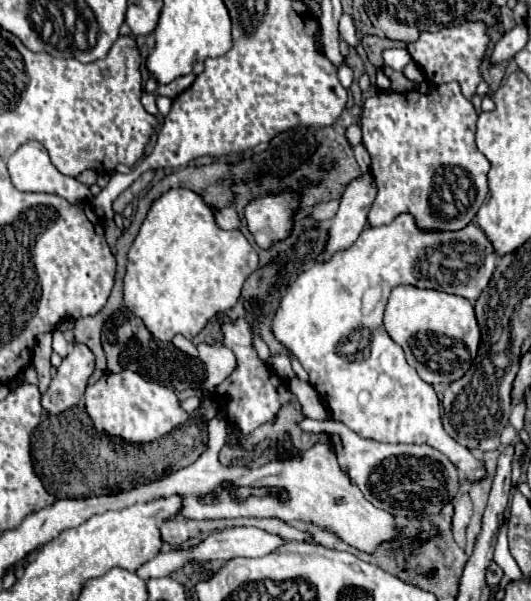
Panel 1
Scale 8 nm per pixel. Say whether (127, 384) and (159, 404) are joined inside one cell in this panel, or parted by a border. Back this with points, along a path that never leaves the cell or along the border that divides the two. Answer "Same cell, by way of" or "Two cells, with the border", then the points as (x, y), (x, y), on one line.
Same cell, by way of (140, 393)

